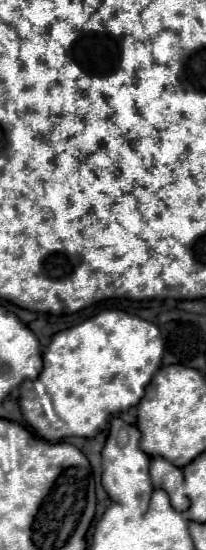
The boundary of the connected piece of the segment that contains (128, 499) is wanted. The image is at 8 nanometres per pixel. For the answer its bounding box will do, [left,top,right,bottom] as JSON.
[101,417,153,518]

